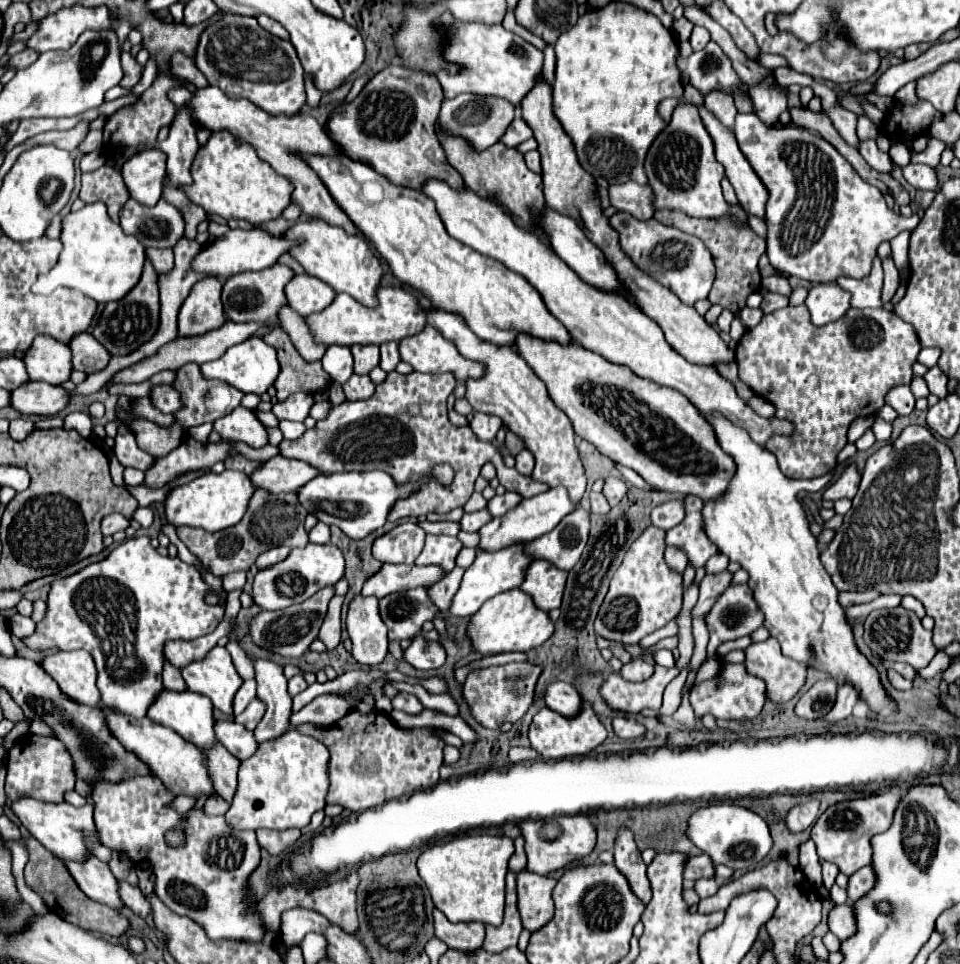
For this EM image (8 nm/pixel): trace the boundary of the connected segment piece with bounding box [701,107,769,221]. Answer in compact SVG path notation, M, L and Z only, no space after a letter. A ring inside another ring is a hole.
M705 107L701 109L701 117L703 117L703 123L705 123L709 135L711 135L713 141L715 141L717 161L725 167L725 175L727 175L727 179L731 181L731 185L733 185L733 189L735 189L735 193L737 193L737 199L739 199L741 207L745 209L745 213L755 215L755 217L759 217L759 219L765 221L765 203L767 203L767 199L769 199L767 187L763 185L763 181L759 179L759 175L757 175L755 169L751 167L751 163L747 161L747 157L741 153L741 149L739 149L739 145L737 145L737 141L735 141L735 137L733 137L733 131L725 129Z

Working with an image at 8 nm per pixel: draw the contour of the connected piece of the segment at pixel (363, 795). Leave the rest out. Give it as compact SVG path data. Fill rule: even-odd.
M351 709L345 717L329 727L315 727L313 723L297 725L297 731L309 737L315 737L329 749L329 793L327 803L341 805L351 813L363 813L365 809L381 807L391 799L411 795L415 791L427 791L439 783L439 767L443 765L443 739L435 727L401 727L383 711L371 711L363 715L359 709Z

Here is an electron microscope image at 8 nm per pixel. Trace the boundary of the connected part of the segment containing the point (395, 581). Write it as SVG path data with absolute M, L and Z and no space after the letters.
M385 563L373 577L369 577L363 585L363 595L375 595L377 599L397 593L409 591L415 587L427 587L441 581L447 573L437 565L401 565L401 563Z

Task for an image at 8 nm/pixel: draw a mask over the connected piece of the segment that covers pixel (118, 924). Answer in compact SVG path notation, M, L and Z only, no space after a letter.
M29 837L23 843L25 843L27 853L29 853L29 861L25 865L25 883L47 903L49 911L57 913L61 919L65 919L65 921L69 921L69 923L85 929L85 931L93 931L93 933L99 933L99 935L119 937L121 933L127 931L129 921L121 913L117 913L115 909L109 909L107 905L101 905L101 903L89 899L77 887L77 883L73 881L65 863L61 859L57 859L51 851L43 849L43 845L35 837Z

